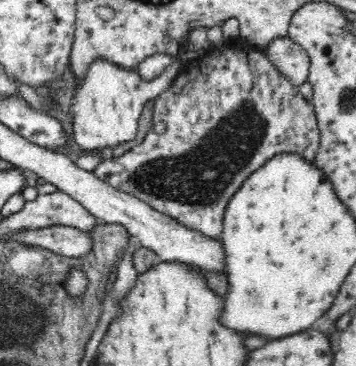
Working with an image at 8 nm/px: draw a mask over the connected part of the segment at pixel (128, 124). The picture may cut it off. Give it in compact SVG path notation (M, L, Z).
M94 60L72 97L71 115L76 146L84 153L104 152L109 155L114 146L130 142L136 136L144 104L160 96L174 82L180 69L179 61L174 62L157 79L149 82L142 80L132 69L106 60Z

